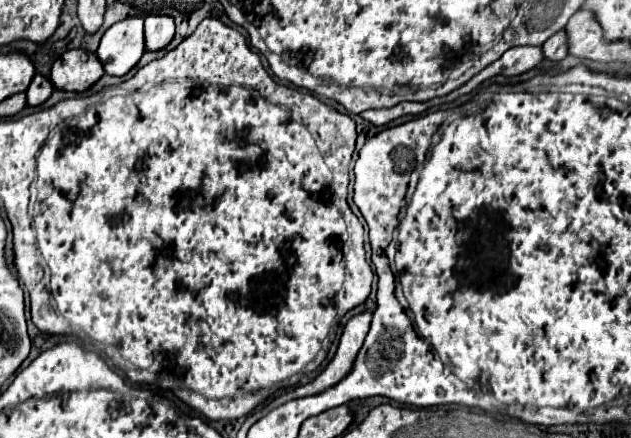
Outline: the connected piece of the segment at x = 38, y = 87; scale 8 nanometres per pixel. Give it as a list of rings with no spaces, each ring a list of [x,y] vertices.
[[[35,74],[33,80],[31,80],[31,84],[29,84],[29,88],[27,88],[27,92],[25,92],[27,106],[33,106],[33,108],[41,106],[51,96],[51,92],[53,92],[51,82],[45,76]]]

